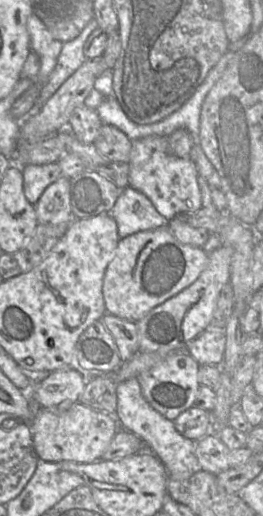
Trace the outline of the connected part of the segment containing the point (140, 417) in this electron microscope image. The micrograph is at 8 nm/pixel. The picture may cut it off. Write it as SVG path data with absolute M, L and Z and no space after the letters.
M138 378L117 383L117 410L115 417L121 428L138 435L145 445L164 463L170 478L185 480L202 470L196 456L197 441L186 438L178 432L172 420L163 416L145 399Z

